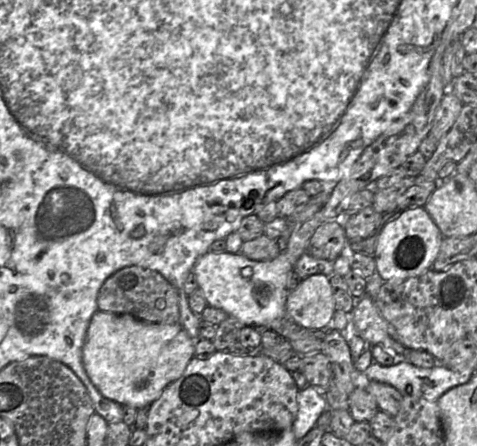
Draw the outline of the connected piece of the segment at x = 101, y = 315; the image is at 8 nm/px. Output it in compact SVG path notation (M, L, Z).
M97 310L87 329L82 348L82 362L91 382L105 398L122 406L140 409L149 407L169 384L183 374L195 356L195 341L180 323L154 324L142 321L131 314L114 314Z

